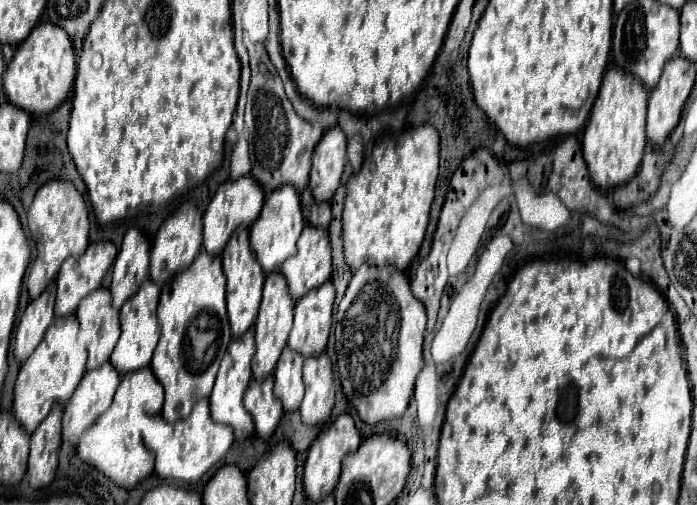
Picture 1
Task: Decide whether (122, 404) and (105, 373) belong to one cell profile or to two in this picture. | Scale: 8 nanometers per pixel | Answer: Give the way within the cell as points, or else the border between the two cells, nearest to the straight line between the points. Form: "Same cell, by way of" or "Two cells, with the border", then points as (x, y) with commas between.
Two cells, with the border (76, 448), (79, 439), (87, 430), (87, 427), (93, 425), (110, 407), (115, 391), (118, 389), (121, 375)

